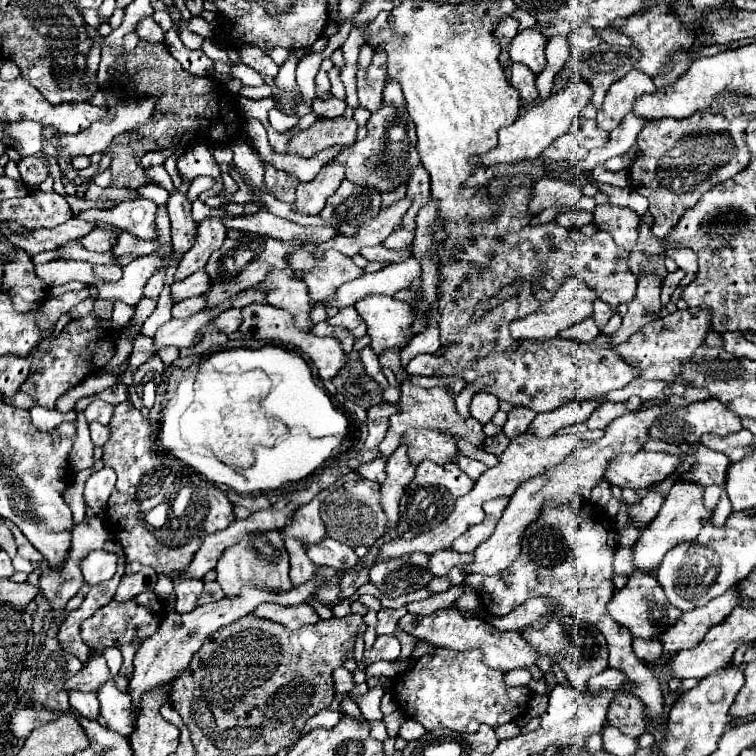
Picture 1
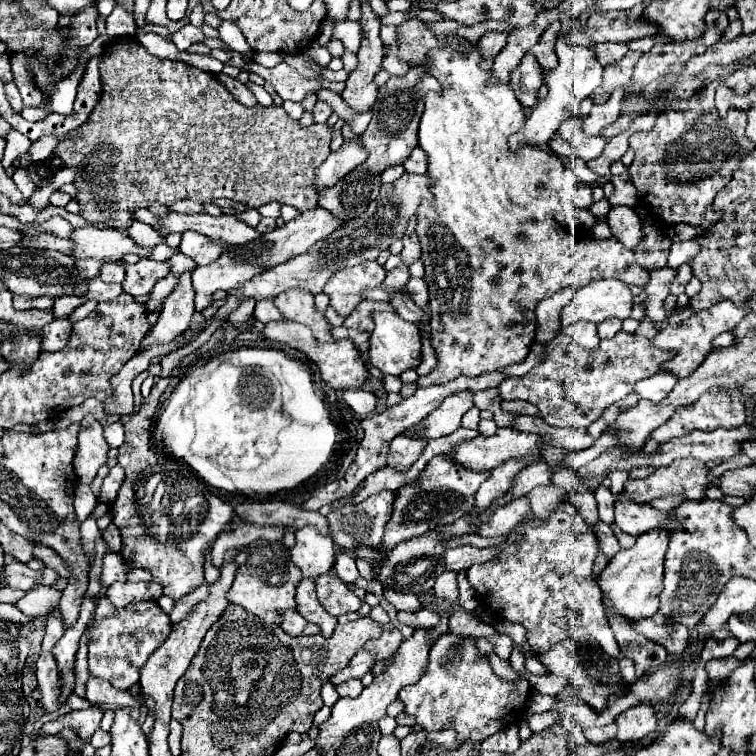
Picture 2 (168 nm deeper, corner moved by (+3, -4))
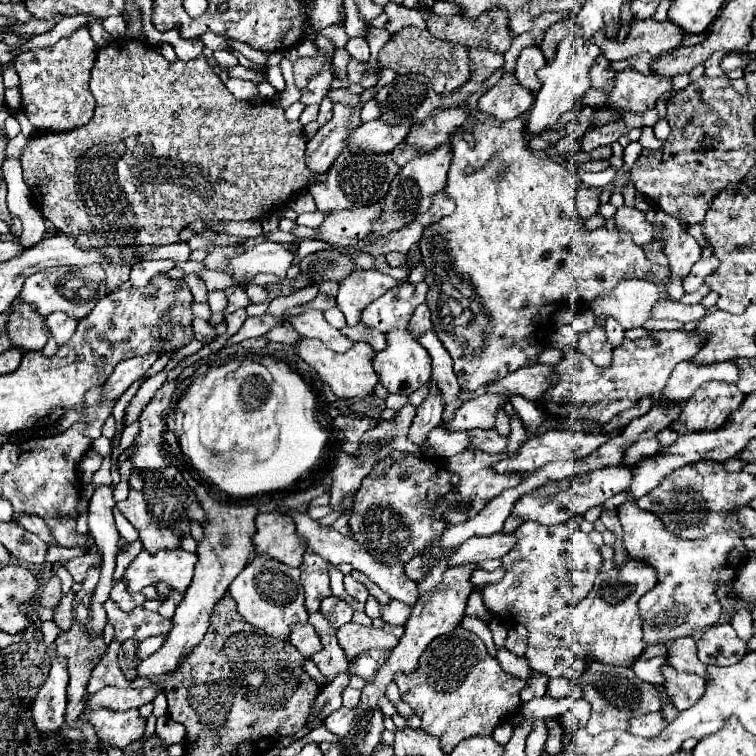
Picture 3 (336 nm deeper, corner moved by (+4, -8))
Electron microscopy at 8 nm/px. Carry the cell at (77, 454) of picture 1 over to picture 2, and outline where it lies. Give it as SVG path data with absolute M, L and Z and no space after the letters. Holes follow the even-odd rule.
M89 485L75 489L75 513L77 513L79 521L85 521L89 517L89 513L95 509L95 505L97 505L97 499Z

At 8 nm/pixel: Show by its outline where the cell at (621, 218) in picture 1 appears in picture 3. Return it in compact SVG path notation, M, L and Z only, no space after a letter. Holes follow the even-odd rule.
M620 207L614 215L614 221L616 221L616 227L628 231L634 239L636 245L644 245L644 243L650 243L654 239L654 231L662 229L662 225L652 225L642 211L634 209L634 207Z

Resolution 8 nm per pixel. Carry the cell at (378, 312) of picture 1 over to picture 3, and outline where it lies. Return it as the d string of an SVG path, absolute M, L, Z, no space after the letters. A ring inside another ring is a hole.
M396 329L388 331L386 333L386 349L374 355L372 365L380 377L380 383L390 393L410 395L418 387L422 387L424 383L430 381L430 355L408 331L396 331Z

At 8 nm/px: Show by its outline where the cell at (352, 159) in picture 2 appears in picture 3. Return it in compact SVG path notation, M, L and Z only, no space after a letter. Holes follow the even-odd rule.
M368 121L350 135L350 151L352 153L390 153L398 143L404 141L410 123L402 123L400 127L390 127L384 121Z

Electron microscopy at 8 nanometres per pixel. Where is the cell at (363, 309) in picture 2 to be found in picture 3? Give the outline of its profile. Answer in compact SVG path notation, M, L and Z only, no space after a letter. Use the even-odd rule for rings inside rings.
M402 283L390 289L380 299L372 301L360 317L360 323L372 327L376 331L392 331L392 329L406 329L414 309L424 303L428 285L422 283Z

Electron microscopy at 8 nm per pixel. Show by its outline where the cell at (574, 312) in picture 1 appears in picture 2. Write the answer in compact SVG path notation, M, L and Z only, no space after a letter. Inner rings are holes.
M619 279L591 281L581 287L573 301L561 311L561 327L569 327L579 319L601 323L605 319L629 319L633 309L633 293Z

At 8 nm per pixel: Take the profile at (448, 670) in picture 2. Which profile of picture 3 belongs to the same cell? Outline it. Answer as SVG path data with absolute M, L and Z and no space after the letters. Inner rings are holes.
M456 627L452 633L434 639L430 647L426 647L426 651L422 653L418 671L414 671L414 675L398 675L396 685L400 689L402 701L408 703L422 719L422 729L442 739L442 751L450 755L460 741L476 735L488 737L492 735L496 725L512 721L522 705L518 693L526 687L526 681L502 671L498 661L488 655L480 637L476 637L472 631L466 631L464 627Z

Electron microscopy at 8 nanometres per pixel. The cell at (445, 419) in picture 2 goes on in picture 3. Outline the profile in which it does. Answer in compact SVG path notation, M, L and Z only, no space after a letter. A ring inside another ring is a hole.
M484 393L476 399L470 399L462 403L452 419L444 419L440 427L446 431L462 431L462 429L492 429L494 427L494 415L496 409L502 407L500 395Z

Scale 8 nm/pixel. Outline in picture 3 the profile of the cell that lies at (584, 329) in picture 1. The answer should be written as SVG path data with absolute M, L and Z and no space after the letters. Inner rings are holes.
M600 325L578 333L578 349L588 359L592 359L596 365L602 365L602 367L610 365L612 347L606 343L606 335L604 335L604 329Z

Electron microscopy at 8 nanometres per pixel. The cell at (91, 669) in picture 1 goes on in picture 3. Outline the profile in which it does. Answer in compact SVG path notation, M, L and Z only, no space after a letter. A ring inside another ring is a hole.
M158 685L154 687L146 687L146 689L120 689L120 687L104 687L98 693L90 695L86 699L88 707L106 707L112 711L130 711L130 709L138 709L144 703L152 703L156 693L158 693Z

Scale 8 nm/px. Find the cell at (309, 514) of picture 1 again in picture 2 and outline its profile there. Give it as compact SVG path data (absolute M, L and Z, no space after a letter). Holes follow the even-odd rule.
M303 527L295 531L295 545L291 549L291 561L301 569L307 579L327 575L335 565L335 545L329 537L317 533L315 527Z

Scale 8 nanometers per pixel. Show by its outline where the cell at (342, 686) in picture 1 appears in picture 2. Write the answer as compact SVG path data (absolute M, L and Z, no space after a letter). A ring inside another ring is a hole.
M351 679L351 681L347 681L347 683L341 683L341 685L337 685L337 693L341 695L341 697L359 697L361 695L361 691L363 691L363 683L359 681L359 679Z

